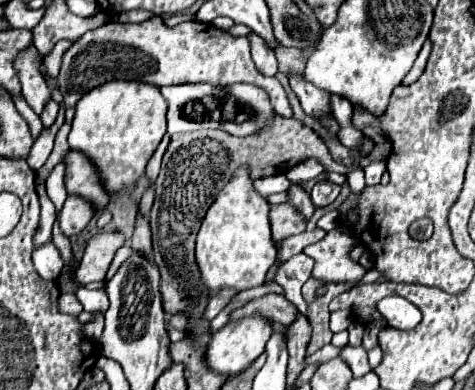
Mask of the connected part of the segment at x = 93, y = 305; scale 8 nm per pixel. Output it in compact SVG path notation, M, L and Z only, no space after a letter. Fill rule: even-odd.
M81 287L77 291L76 296L81 302L83 309L89 313L93 313L94 311L105 313L108 308L108 298L96 297L96 290Z

